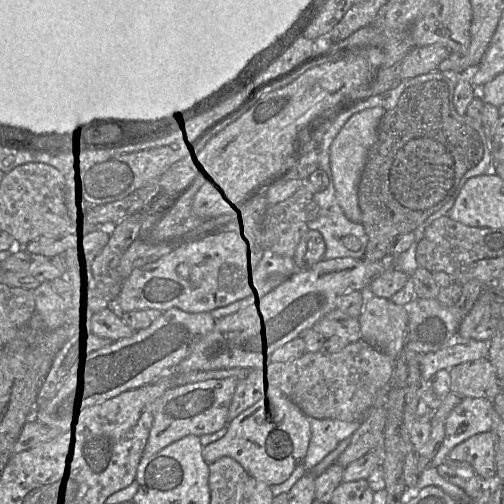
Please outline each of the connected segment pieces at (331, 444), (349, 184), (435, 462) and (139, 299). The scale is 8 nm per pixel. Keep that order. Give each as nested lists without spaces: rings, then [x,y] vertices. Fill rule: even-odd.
[[[309,419],[311,440],[301,464],[307,471],[323,460],[342,440],[349,439],[362,422],[362,420]]]
[[[374,107],[355,113],[348,119],[333,140],[330,163],[336,199],[345,216],[354,223],[361,223],[362,213],[358,203],[358,188],[370,149],[378,138],[378,126],[386,113],[383,107]]]
[[[462,398],[445,421],[444,439],[432,458],[429,467],[436,468],[442,464],[450,450],[457,444],[476,434],[489,432],[492,426],[491,409],[494,408],[492,401],[489,399]],[[461,426],[465,426],[465,429],[458,433]]]
[[[238,232],[211,233],[183,241],[156,261],[135,268],[124,281],[118,303],[127,313],[134,310],[156,309],[161,312],[178,308],[188,313],[211,312],[245,298],[255,285],[255,268],[250,251],[243,246]]]

